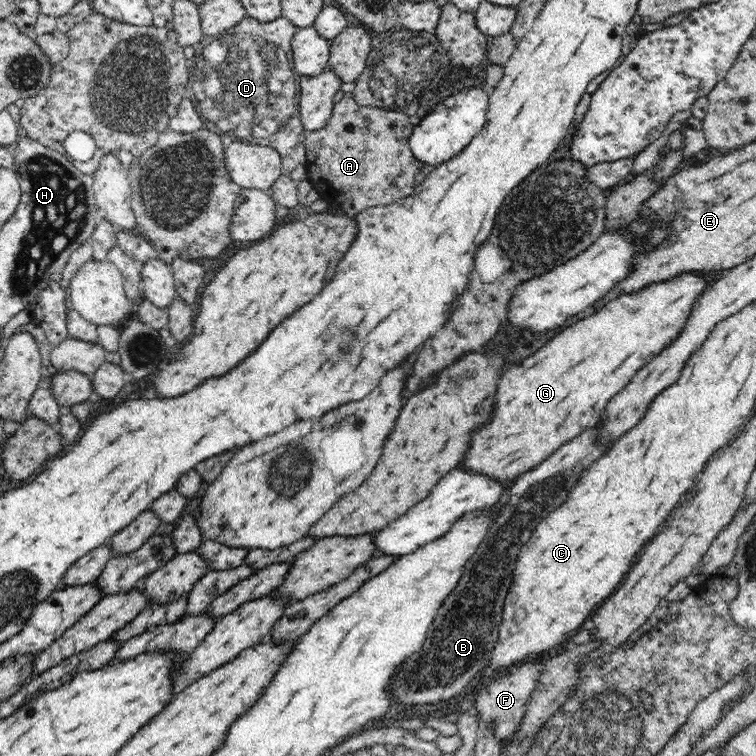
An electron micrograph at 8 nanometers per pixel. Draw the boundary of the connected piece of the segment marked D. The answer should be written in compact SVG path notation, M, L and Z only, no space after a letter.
M246 16L236 27L214 36L205 35L198 45L193 46L196 53L190 62L190 77L186 84L187 93L184 94L186 99L193 99L197 110L210 119L211 129L224 144L241 142L272 147L280 155L283 166L281 174L288 176L307 160L303 143L306 129L299 113L300 75L293 68L292 39L297 30L298 27L283 17L262 23Z

